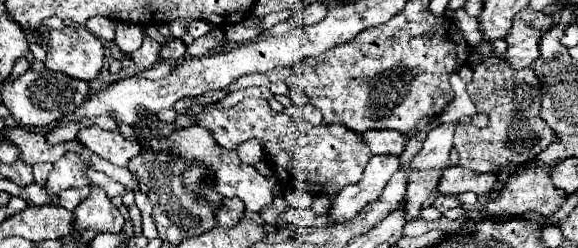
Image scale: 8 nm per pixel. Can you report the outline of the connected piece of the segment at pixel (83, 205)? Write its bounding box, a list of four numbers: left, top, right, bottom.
[74,186,124,232]

